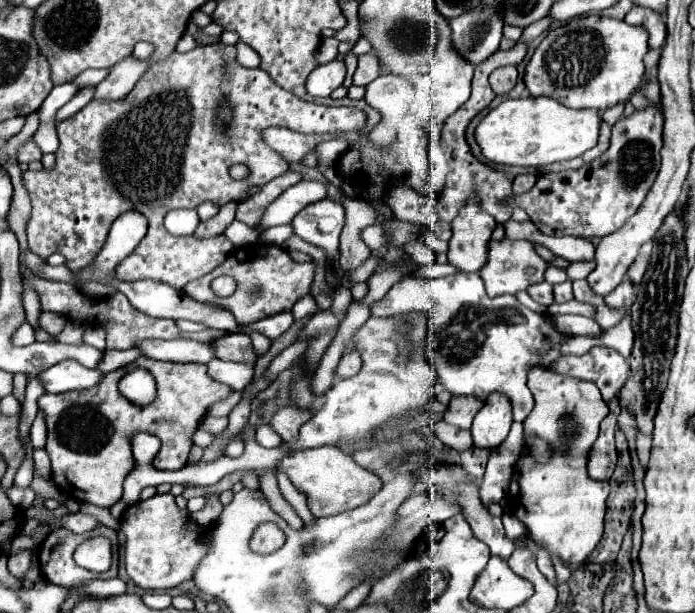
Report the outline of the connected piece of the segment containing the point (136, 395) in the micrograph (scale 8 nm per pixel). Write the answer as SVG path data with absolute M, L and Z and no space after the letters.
M133 370L129 372L123 382L121 382L121 394L125 394L125 398L137 406L145 406L151 404L157 396L157 388L155 388L155 380L147 370Z

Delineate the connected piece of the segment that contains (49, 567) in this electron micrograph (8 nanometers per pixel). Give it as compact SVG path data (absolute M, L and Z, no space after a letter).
M97 526L91 532L83 534L73 534L65 528L55 528L41 544L39 548L39 564L41 564L41 574L59 586L71 587L79 586L87 581L87 578L115 578L117 576L117 558L111 570L103 574L93 574L87 572L85 568L79 568L73 560L73 550L77 544L81 544L85 538L91 536L107 536L111 542L117 542L117 532L107 528L107 526Z

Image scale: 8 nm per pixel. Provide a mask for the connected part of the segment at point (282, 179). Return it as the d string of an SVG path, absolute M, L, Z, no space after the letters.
M287 170L285 174L273 178L271 182L267 182L257 194L249 196L247 200L243 200L239 206L237 206L237 214L235 214L235 220L251 226L251 228L257 228L257 224L261 222L267 206L281 194L285 192L289 186L297 184L301 180L301 174L295 172L295 170Z

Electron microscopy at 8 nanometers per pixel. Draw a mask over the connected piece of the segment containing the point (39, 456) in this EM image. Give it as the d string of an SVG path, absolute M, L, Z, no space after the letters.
M35 450L33 452L35 458L35 472L43 478L43 480L51 480L51 464L49 464L49 456L45 450Z

